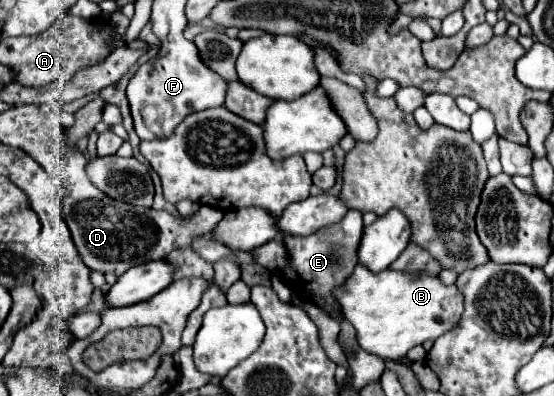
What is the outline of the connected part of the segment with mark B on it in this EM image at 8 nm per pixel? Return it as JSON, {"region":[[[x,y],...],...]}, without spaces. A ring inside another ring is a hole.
{"region":[[[356,266],[348,282],[336,290],[336,300],[356,328],[360,346],[384,360],[400,360],[410,348],[450,332],[464,310],[462,292],[454,284],[442,284],[438,276],[398,270],[372,272],[366,266]]]}

